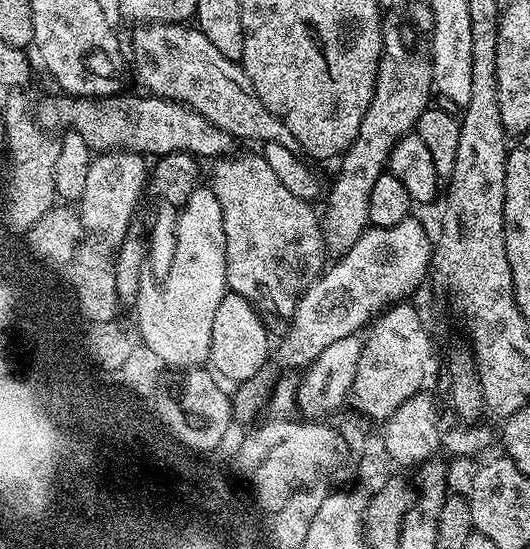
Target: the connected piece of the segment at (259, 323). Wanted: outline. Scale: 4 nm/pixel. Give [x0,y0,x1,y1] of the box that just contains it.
[210,291,269,384]

